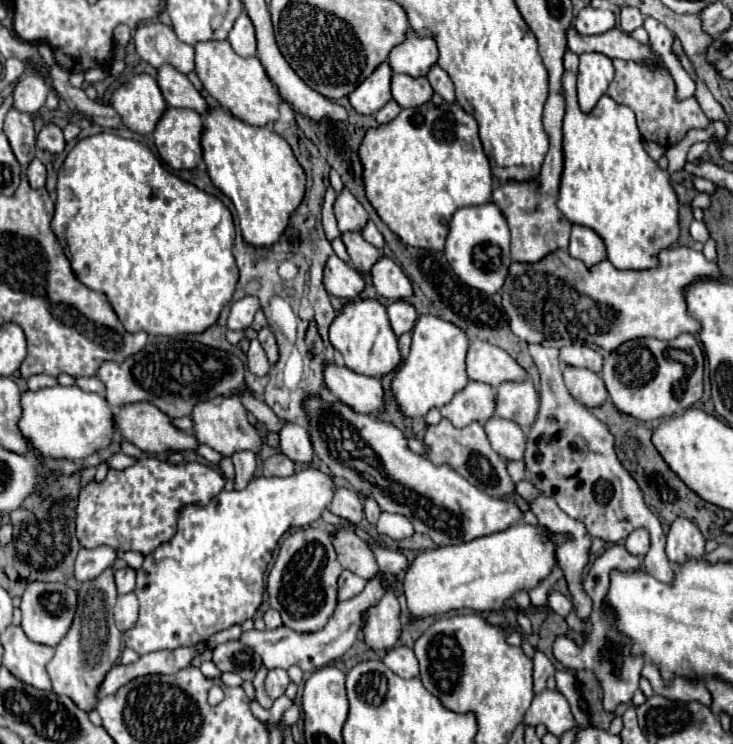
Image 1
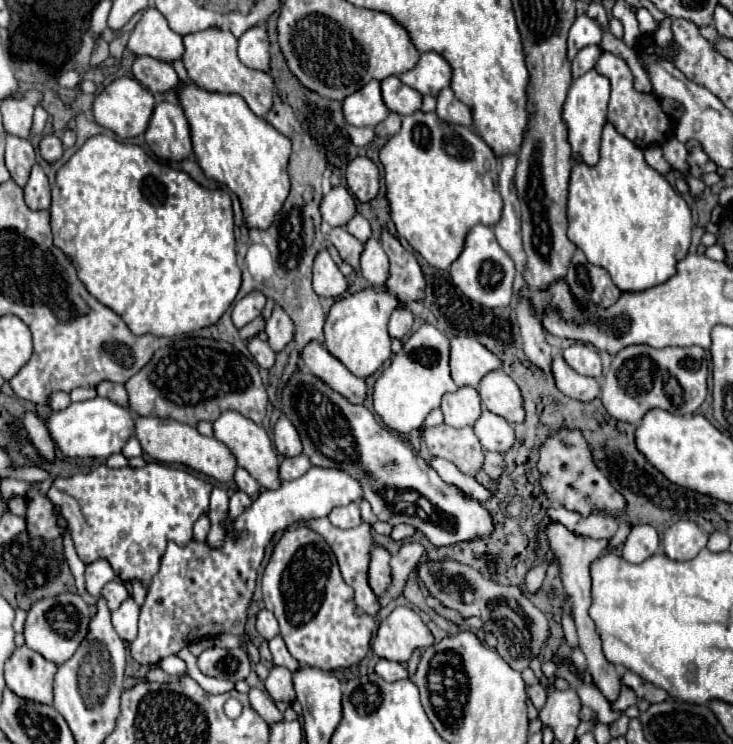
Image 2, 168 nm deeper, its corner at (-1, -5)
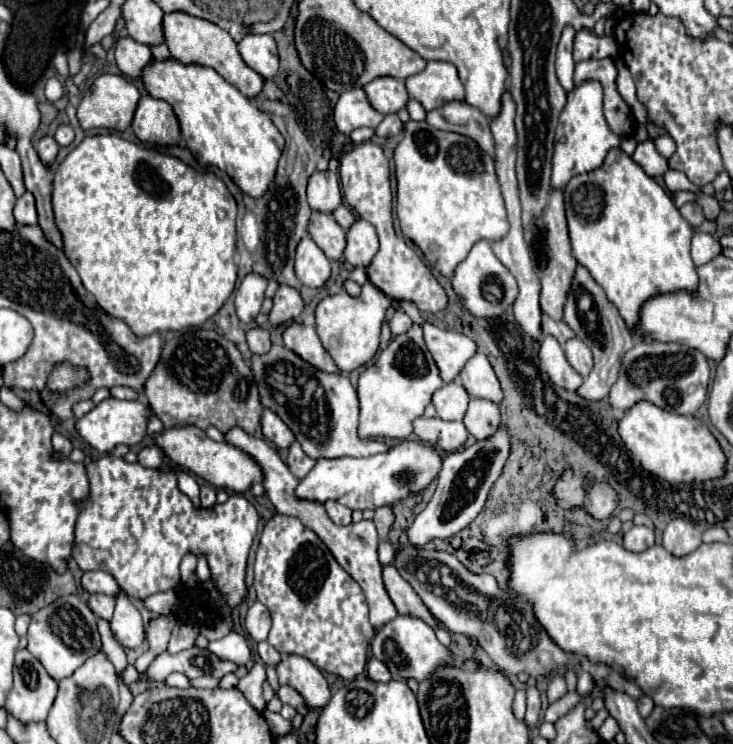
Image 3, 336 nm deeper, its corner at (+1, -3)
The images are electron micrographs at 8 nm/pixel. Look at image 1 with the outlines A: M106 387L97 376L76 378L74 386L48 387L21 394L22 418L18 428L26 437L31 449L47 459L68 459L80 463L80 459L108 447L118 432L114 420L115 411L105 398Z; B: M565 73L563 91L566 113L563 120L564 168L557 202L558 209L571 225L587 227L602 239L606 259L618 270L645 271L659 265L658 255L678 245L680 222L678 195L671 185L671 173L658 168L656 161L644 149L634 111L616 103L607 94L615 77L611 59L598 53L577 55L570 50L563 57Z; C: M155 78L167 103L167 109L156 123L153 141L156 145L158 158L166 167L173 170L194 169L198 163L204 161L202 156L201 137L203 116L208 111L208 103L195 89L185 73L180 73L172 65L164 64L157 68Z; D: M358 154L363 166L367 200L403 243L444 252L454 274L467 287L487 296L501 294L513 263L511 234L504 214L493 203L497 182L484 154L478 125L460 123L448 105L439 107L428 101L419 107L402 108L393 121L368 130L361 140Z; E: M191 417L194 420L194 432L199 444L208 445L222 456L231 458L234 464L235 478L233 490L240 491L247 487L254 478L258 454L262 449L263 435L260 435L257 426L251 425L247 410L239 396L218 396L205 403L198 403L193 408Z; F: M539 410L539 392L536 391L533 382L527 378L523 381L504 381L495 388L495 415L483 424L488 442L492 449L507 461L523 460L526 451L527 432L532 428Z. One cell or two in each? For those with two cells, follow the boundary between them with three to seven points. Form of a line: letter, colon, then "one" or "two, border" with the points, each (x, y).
A: two, border (74, 384), (84, 390), (97, 392), (104, 396)
B: two, border (579, 55), (575, 80), (578, 107), (584, 113), (588, 113), (606, 94)
C: two, border (167, 106), (192, 108), (202, 116)
D: two, border (492, 202), (475, 206), (462, 206), (451, 217), (443, 251)
E: two, border (257, 455), (251, 450), (247, 450), (236, 452), (231, 458)
F: two, border (495, 414), (512, 420), (525, 433)

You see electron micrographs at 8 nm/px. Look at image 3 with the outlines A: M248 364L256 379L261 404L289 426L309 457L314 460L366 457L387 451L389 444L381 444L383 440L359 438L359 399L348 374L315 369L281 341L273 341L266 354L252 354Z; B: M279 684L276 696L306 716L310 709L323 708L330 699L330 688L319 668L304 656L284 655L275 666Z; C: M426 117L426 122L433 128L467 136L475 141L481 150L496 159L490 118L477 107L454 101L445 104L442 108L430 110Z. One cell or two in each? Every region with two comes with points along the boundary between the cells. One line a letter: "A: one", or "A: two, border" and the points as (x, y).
A: one
B: two, border (281, 685), (290, 685), (302, 697), (309, 709)
C: one

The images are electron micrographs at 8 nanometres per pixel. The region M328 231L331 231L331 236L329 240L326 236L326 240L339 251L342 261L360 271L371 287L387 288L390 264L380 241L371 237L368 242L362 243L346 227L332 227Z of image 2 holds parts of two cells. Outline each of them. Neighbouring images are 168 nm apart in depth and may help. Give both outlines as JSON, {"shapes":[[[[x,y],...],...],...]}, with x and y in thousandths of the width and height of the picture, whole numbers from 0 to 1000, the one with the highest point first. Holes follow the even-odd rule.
{"shapes":[[[[453,305],[452,317],[445,317],[447,328],[454,329],[467,347],[467,351],[479,356],[486,364],[491,364],[491,345],[495,341],[497,327],[480,317],[472,305]]],[[[509,319],[497,327],[495,341],[491,345],[491,367],[506,386],[528,387],[528,375],[532,370],[529,344],[523,337],[518,324]]]]}

